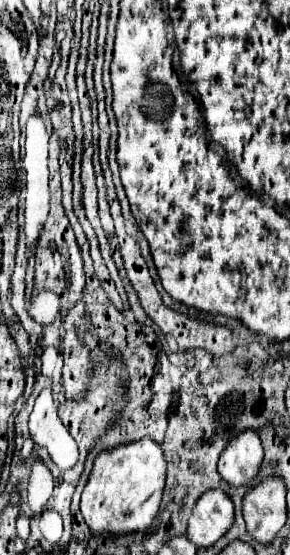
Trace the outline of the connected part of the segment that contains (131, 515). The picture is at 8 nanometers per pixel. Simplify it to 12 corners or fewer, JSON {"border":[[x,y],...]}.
{"border":[[140,438],[94,458],[82,516],[94,532],[146,530],[166,460]]}

